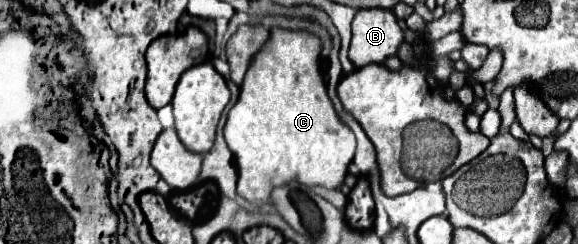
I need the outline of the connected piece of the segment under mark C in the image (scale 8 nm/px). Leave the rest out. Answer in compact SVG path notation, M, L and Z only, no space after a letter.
M271 28L267 46L259 50L259 54L251 60L251 66L241 84L239 100L229 110L223 128L227 146L231 148L237 162L237 192L251 202L269 202L271 190L291 180L307 186L321 184L325 188L337 188L345 180L347 166L355 154L355 134L349 130L347 124L341 122L327 94L321 70L321 50L321 38L307 30Z

